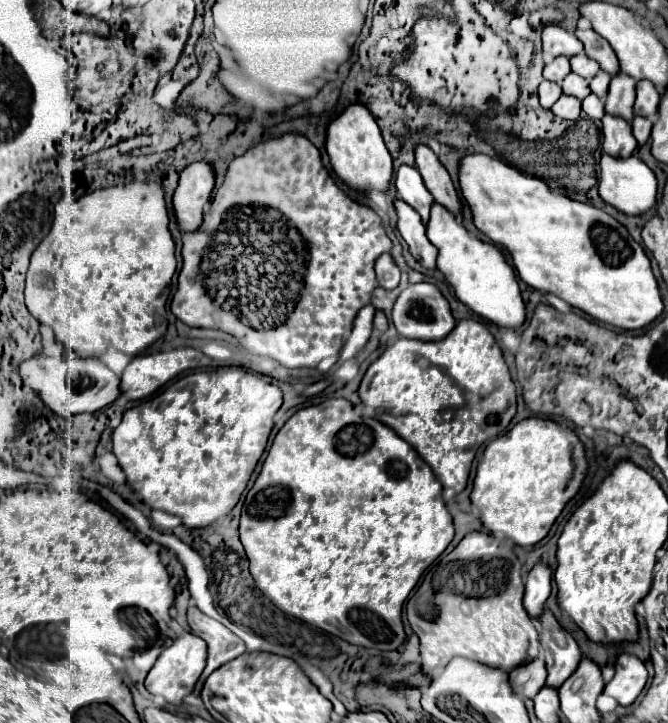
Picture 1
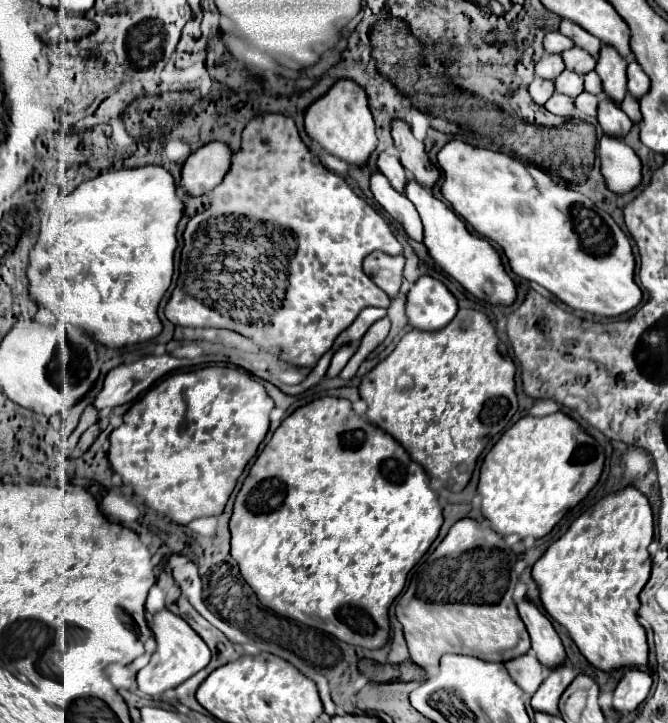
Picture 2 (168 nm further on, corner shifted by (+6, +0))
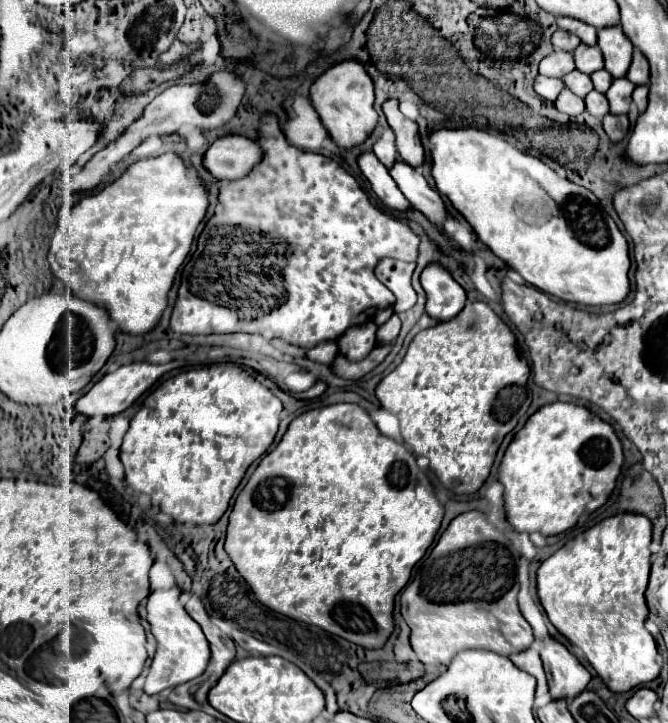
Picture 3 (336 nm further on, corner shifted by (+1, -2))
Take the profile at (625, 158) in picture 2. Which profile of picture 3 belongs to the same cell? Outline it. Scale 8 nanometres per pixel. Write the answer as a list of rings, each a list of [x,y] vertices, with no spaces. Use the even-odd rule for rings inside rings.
[[[609,113],[603,117],[603,129],[611,141],[621,141],[629,131],[629,119],[627,119],[627,115]]]

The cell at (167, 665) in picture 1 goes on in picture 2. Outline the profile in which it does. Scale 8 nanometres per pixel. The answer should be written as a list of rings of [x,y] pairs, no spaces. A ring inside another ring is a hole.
[[[166,609],[154,615],[154,635],[156,635],[158,647],[156,647],[154,655],[150,657],[150,663],[144,669],[140,669],[136,675],[138,689],[152,697],[160,695],[168,689],[176,689],[180,683],[184,683],[194,673],[204,669],[210,661],[210,649],[200,639],[200,635],[194,633],[194,629],[184,619],[180,619],[178,615],[174,615]]]

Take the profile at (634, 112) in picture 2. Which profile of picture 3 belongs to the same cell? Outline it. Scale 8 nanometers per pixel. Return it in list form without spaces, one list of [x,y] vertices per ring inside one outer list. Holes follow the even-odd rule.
[[[639,85],[639,87],[635,87],[635,91],[633,91],[633,101],[635,101],[635,105],[637,105],[639,111],[645,111],[645,107],[647,107],[647,95],[649,95],[649,85]]]

